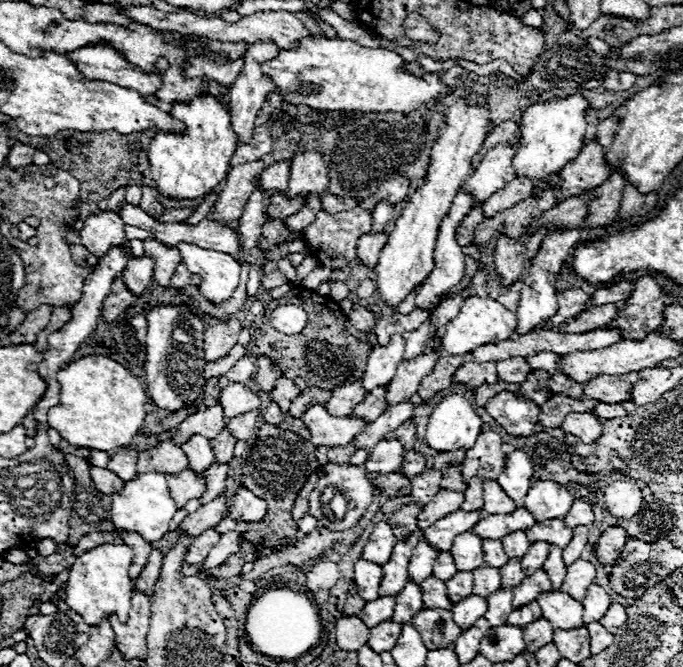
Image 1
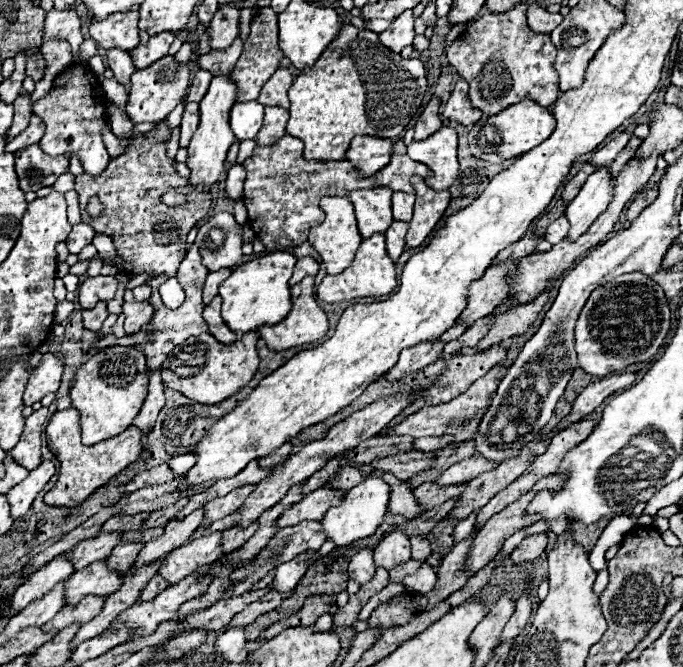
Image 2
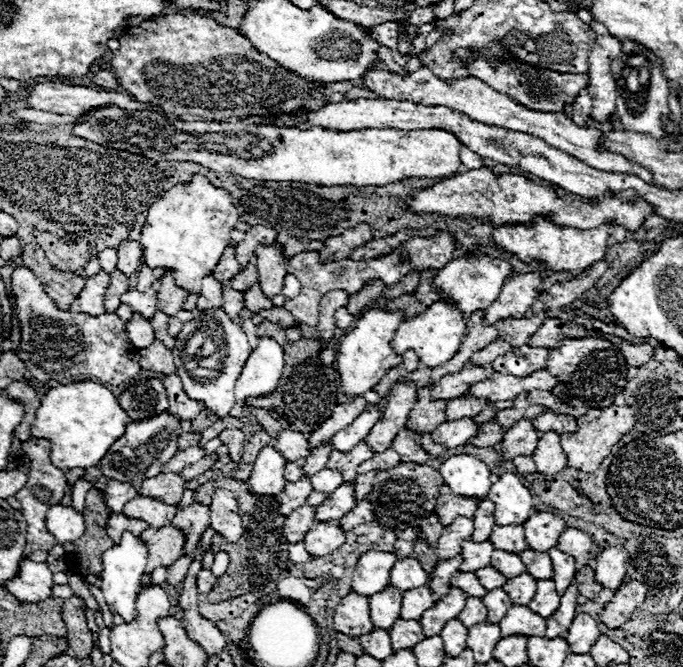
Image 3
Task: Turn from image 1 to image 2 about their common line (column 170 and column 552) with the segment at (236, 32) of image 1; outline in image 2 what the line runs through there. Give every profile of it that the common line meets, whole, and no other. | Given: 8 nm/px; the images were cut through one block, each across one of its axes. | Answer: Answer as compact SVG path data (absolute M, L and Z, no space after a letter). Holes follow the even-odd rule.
M530 4L530 8L528 8L528 24L536 34L550 34L560 22L562 22L560 14L552 14L540 4Z

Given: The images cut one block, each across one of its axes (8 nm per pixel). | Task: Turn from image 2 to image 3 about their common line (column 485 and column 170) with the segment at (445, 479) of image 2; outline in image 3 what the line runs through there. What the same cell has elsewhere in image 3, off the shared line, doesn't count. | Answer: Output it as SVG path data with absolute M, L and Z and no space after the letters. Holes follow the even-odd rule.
M190 446L190 448L182 450L182 452L176 452L176 454L172 456L172 460L168 460L168 464L164 464L162 472L180 474L182 468L186 468L186 466L190 466L190 464L202 460L202 458L204 458L204 450L202 450L200 446Z

